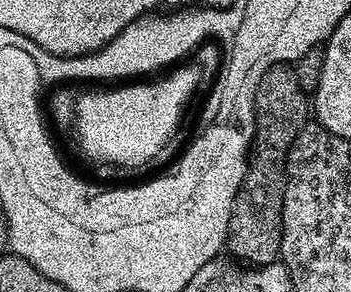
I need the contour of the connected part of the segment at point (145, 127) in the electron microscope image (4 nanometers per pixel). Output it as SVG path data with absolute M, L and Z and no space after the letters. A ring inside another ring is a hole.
M205 43L200 46L198 60L188 68L180 69L164 85L144 85L141 89L120 89L120 93L60 93L56 90L57 126L65 125L74 131L74 136L82 143L79 152L92 161L101 161L104 165L121 165L124 169L136 169L139 165L148 165L168 145L168 140L176 133L192 96L199 89L207 90L213 84L215 63L218 56L217 46Z

